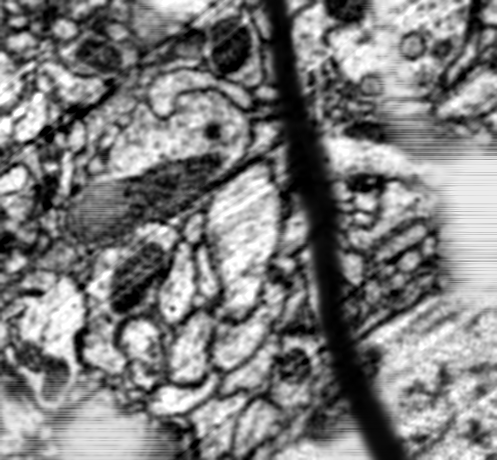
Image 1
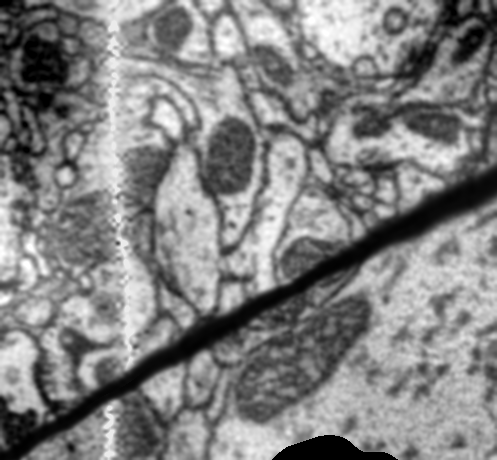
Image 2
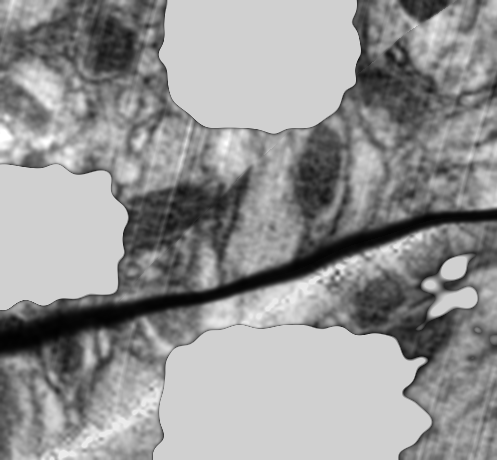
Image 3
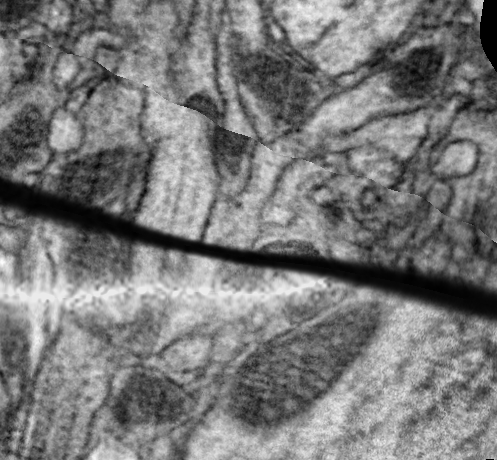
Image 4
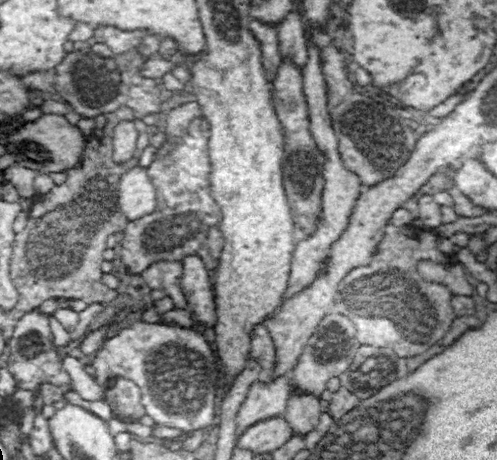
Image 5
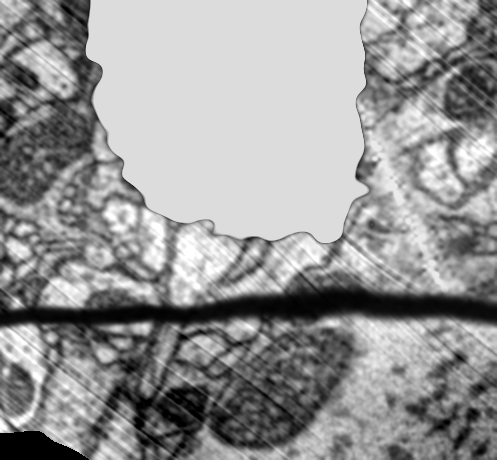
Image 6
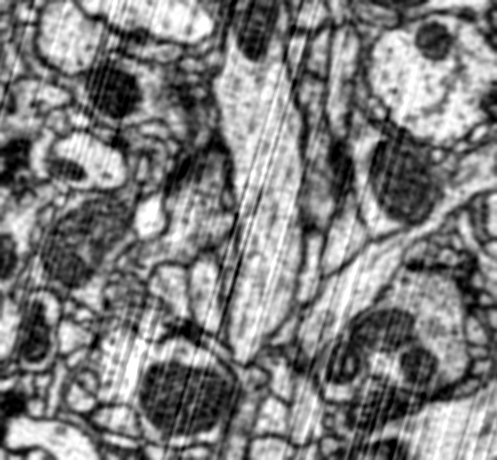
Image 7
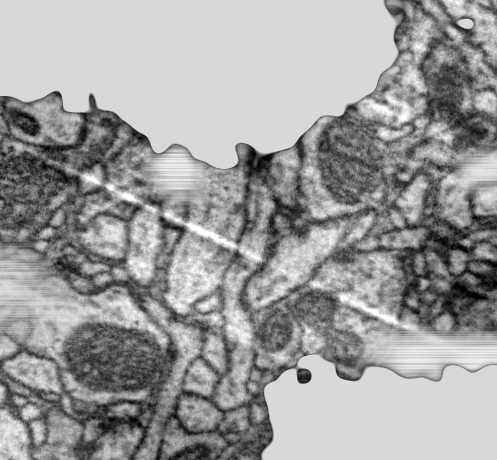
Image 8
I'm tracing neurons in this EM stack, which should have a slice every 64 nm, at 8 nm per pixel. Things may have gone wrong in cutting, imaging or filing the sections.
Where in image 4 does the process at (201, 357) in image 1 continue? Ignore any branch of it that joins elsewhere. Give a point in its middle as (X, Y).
(183, 182)

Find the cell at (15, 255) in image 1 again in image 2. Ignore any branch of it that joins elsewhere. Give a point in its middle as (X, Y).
(6, 293)

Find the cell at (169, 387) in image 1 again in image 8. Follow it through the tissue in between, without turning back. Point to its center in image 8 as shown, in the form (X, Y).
(201, 380)

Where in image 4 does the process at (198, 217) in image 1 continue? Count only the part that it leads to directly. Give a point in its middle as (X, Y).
(134, 194)

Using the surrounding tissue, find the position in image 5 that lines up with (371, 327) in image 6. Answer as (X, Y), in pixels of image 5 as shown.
(434, 387)

